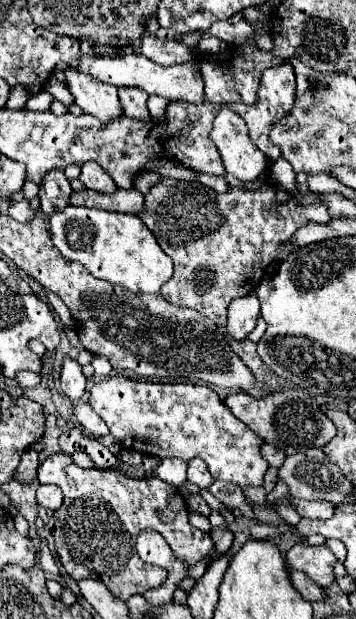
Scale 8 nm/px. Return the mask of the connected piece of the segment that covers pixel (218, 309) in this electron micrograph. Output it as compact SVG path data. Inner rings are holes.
M164 177L146 195L146 209L144 213L140 213L140 219L154 233L162 251L174 261L174 275L160 289L160 295L174 305L196 309L200 315L212 319L218 327L226 327L226 309L230 301L254 293L258 287L258 279L264 277L268 265L274 261L282 261L290 253L290 249L284 247L284 241L288 241L300 225L308 221L328 223L330 215L326 205L298 205L298 201L290 193L278 189L270 181L266 181L260 191L230 187L228 193L218 195L198 181L186 183Z

